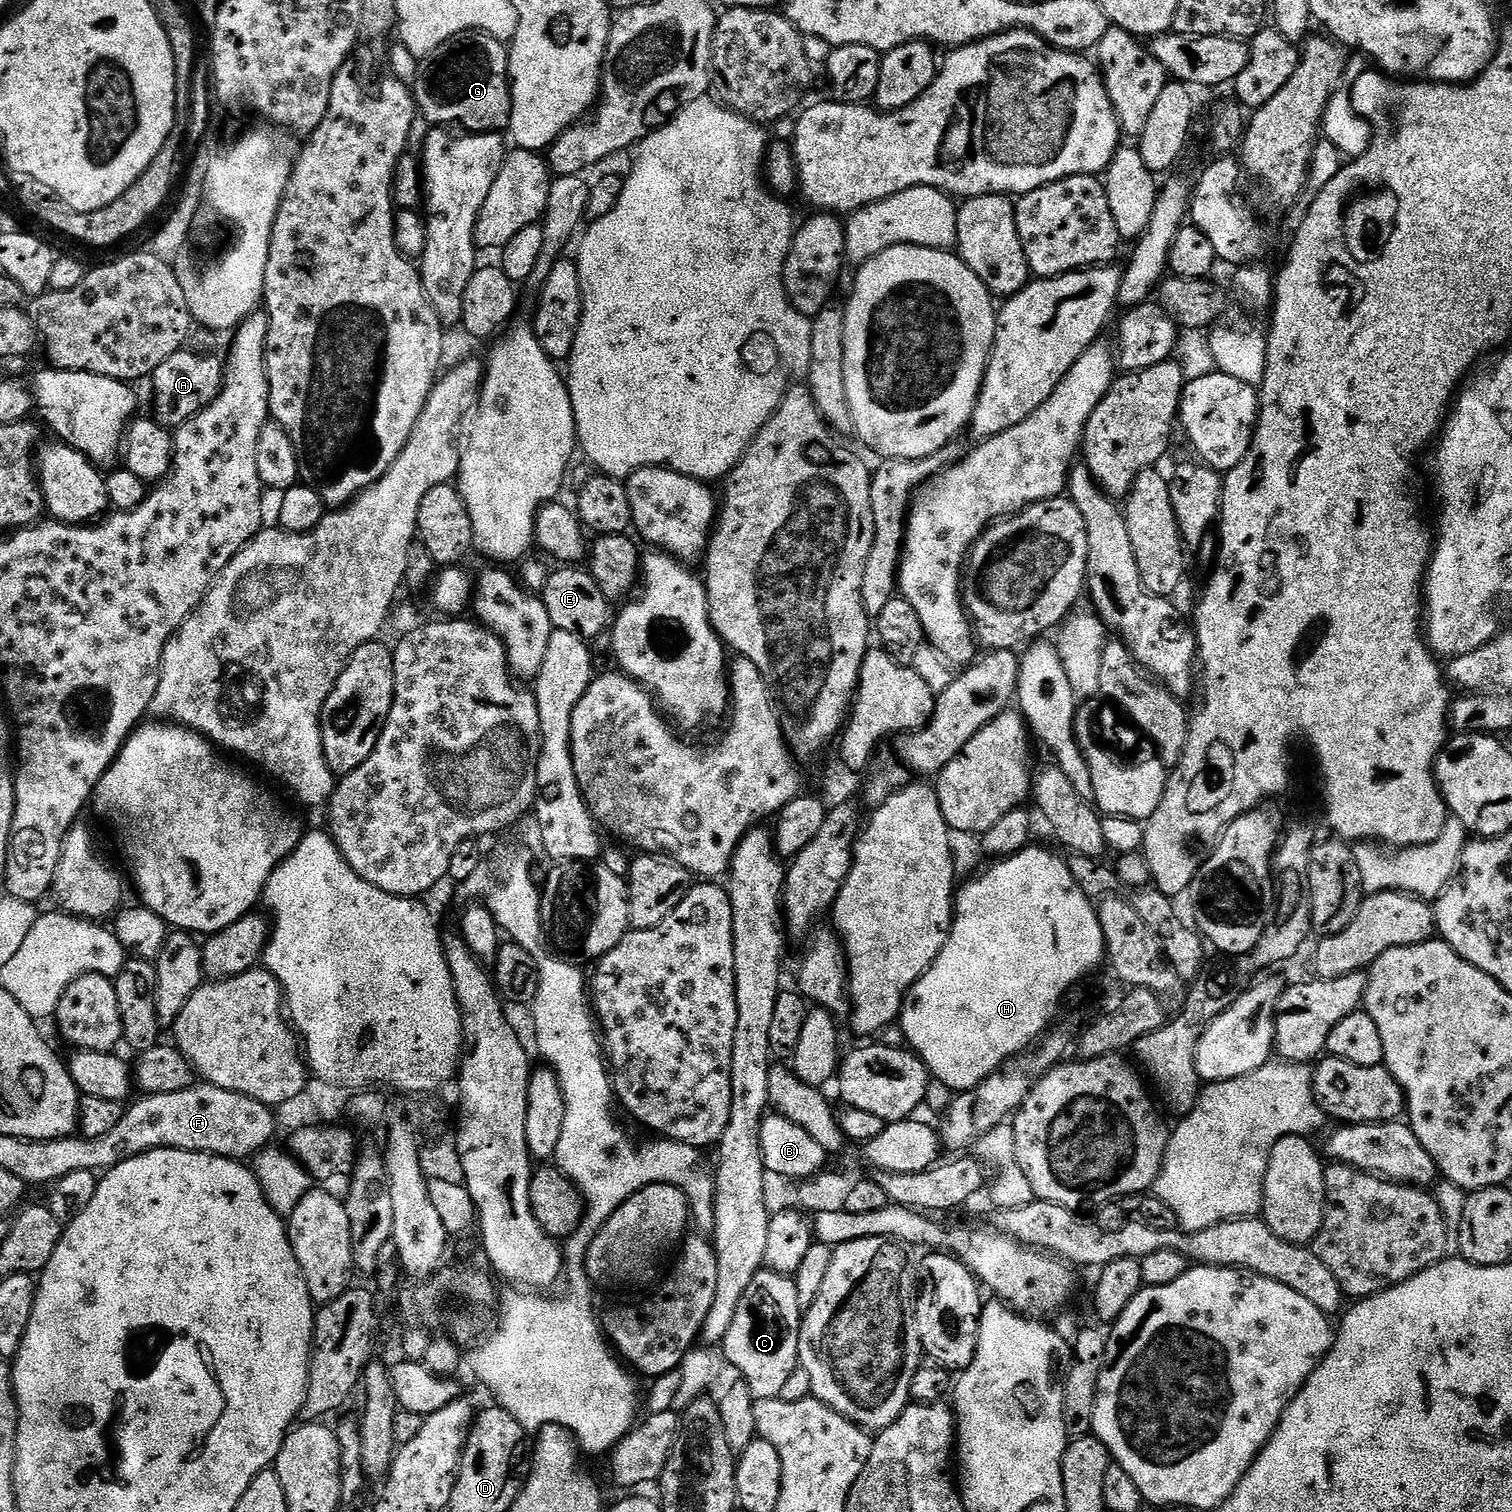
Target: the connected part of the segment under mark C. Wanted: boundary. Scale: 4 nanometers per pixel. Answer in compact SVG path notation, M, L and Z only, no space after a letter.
M761 1270L738 1302L730 1330L722 1345L724 1356L737 1368L756 1400L775 1400L797 1375L800 1363L800 1321L802 1309L793 1277Z

